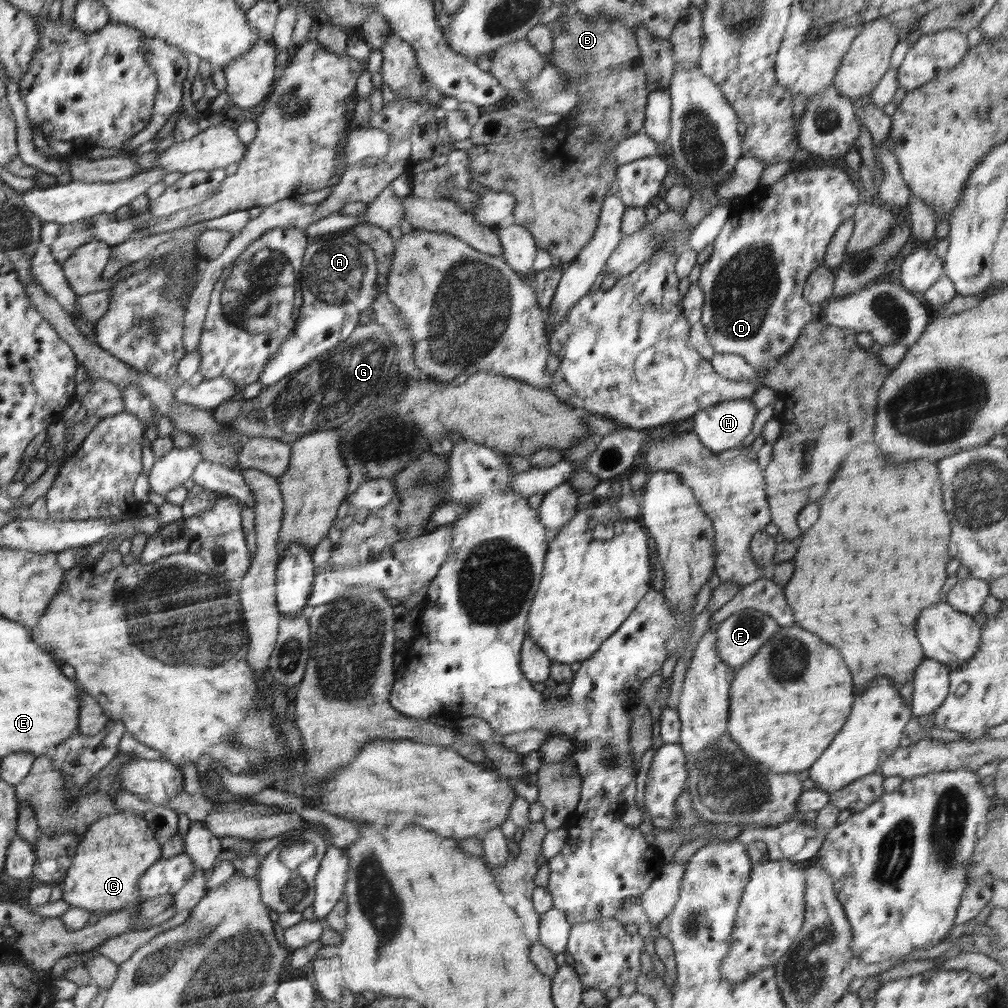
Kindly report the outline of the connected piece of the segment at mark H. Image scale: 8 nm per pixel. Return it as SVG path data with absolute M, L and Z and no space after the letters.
M748 397L726 400L698 411L693 420L693 432L698 435L698 439L700 439L703 446L718 454L742 446L744 438L752 432L756 414L758 414L758 409L754 407L754 401L748 399Z

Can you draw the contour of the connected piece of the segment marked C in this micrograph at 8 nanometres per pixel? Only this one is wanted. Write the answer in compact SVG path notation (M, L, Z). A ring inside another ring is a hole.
M120 811L100 818L84 834L76 847L70 868L60 883L64 902L86 910L106 910L108 915L118 913L140 903L138 880L142 874L161 858L161 845L155 831L143 815Z

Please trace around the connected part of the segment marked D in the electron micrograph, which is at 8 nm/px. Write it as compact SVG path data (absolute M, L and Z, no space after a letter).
M835 163L831 166L826 165L824 167L819 166L816 169L809 169L800 172L788 172L781 179L772 185L760 185L756 188L757 192L749 194L743 203L732 205L732 212L730 212L730 218L728 222L724 224L724 228L720 230L720 234L716 236L716 240L712 242L714 245L714 252L710 258L702 265L699 280L696 282L702 292L704 293L704 308L702 310L701 323L706 329L708 340L712 345L715 353L728 353L740 355L750 366L754 368L764 367L764 365L770 365L770 361L774 359L780 360L796 342L796 339L802 334L802 328L812 320L818 318L817 310L811 304L804 299L804 284L810 272L816 270L818 266L824 265L824 257L828 250L828 243L832 240L834 232L838 230L838 226L846 220L852 219L856 208L862 203L858 190L852 183L846 173L846 167L844 163Z

